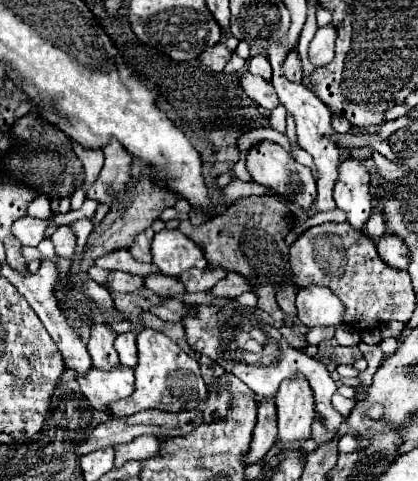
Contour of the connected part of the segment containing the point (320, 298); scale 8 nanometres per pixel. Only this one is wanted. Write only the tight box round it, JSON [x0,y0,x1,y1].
[297,285,343,327]

